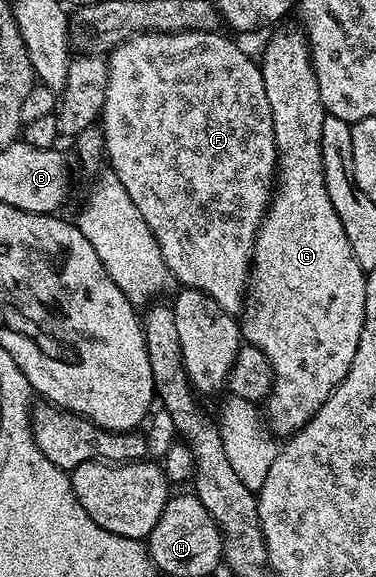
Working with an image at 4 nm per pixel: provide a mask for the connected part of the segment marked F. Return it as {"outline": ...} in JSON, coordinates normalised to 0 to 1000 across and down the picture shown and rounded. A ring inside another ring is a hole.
{"outline":[[[367,57],[293,87],[282,107],[287,154],[277,165],[266,222],[282,250],[279,277],[287,281],[290,298],[303,300],[319,317],[330,317],[330,331],[340,331],[351,352],[362,352],[362,366],[383,373],[383,386],[394,386],[404,407],[415,407],[415,421],[436,442],[436,456],[452,464],[455,482],[465,489],[476,487],[476,496],[543,504],[548,511],[574,518],[574,525],[585,525],[596,539],[633,546],[641,544],[660,513],[676,416],[734,326],[739,263],[723,227],[723,185],[713,185],[713,165],[702,159],[689,107],[678,101],[673,106],[617,66],[598,64],[596,57]]]}

